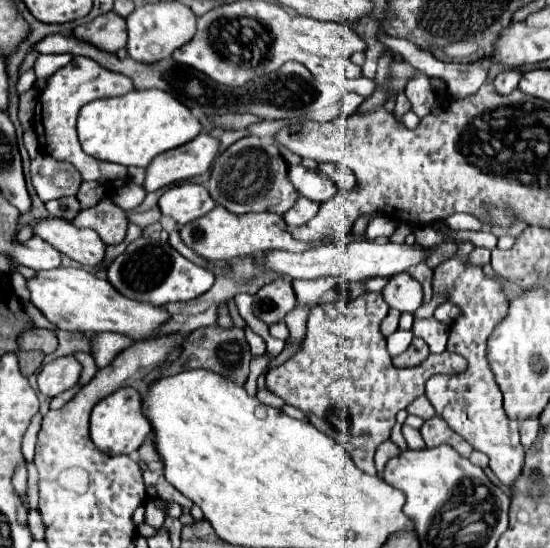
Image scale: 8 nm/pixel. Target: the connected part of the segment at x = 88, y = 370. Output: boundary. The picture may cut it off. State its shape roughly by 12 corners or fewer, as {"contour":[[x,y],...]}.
{"contour":[[74,352],[82,362],[80,384],[88,384],[96,374],[94,358],[86,352]]}

